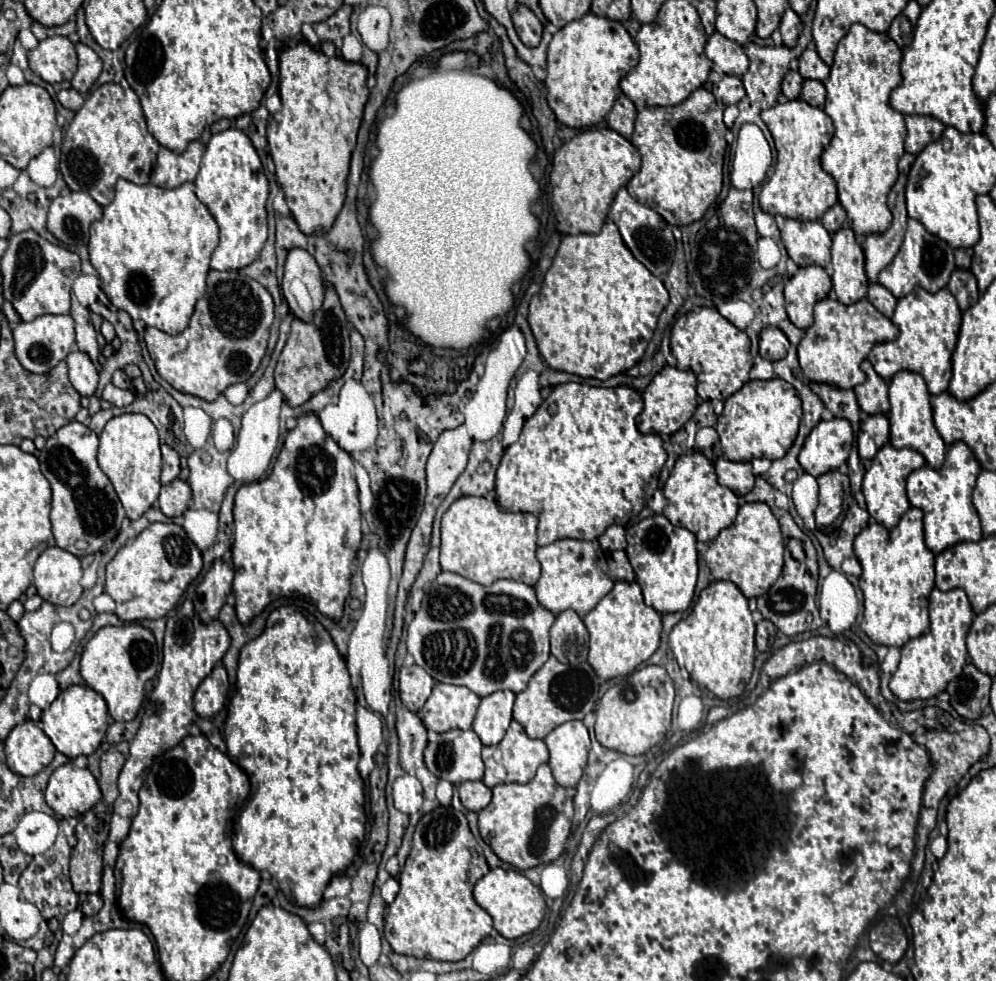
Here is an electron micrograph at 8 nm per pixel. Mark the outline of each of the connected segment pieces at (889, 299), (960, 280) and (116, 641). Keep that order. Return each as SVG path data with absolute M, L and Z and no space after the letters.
M872 284L870 288L868 288L868 302L872 302L872 306L878 310L878 312L882 312L884 316L892 316L894 314L894 308L896 308L896 298L884 288L884 286L880 286L880 284Z
M954 270L952 278L948 282L948 290L958 300L960 310L968 310L980 298L980 292L978 292L978 286L976 286L976 278L974 278L974 274L970 270Z
M142 624L104 626L86 644L80 666L80 674L86 680L86 684L104 696L110 716L116 722L128 722L134 720L144 702L146 682L156 676L160 656L154 634Z

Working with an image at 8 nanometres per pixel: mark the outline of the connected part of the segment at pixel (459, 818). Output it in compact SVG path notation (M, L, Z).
M438 806L436 810L424 814L414 832L412 852L398 876L400 892L396 900L388 906L384 936L396 954L458 962L458 960L464 960L486 936L491 935L493 920L486 910L482 910L476 904L472 896L474 882L470 880L470 872L474 872L474 880L476 880L478 876L484 876L488 872L488 866L486 866L486 858L482 854L480 844L476 842L476 838L472 836L468 828L466 816L454 810L452 806L450 808Z

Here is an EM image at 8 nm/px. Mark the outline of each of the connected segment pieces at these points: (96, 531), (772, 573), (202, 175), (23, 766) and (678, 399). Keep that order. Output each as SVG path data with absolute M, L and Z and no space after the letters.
M74 420L50 436L46 448L38 456L42 474L52 486L50 520L56 546L78 558L98 552L106 540L116 538L120 524L126 518L112 482L96 462L96 450L98 436L88 426Z
M762 502L742 504L732 526L724 528L718 538L708 544L704 560L716 580L734 582L746 598L766 594L768 588L778 580L784 566L784 538L772 510Z
M228 128L210 138L200 172L194 180L198 200L210 210L220 228L220 244L212 254L210 268L214 270L240 270L252 264L266 242L266 200L268 180L262 170L262 162L250 142L250 138L238 130Z
M30 720L18 724L4 740L6 764L14 774L34 776L44 770L54 758L54 744Z
M664 366L646 386L642 400L644 400L644 410L636 418L638 430L642 434L674 434L692 418L698 406L696 376L690 370L678 370L672 366Z

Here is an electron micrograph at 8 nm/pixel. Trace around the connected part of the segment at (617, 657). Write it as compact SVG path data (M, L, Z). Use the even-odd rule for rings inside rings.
M616 582L610 594L606 594L594 610L588 612L584 624L590 634L588 662L600 678L618 678L632 674L642 662L646 662L660 644L662 618L646 606L638 582Z

